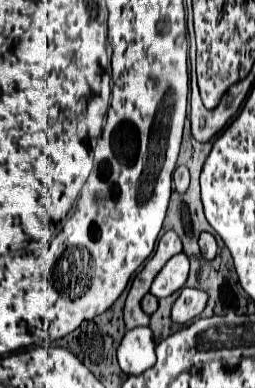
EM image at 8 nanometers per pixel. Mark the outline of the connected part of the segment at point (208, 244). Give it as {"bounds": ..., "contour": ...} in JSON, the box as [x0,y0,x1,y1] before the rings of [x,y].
{"bounds":[198,233,218,261],"contour":[[[200,233],[200,239],[198,239],[198,245],[202,249],[202,255],[210,261],[216,257],[216,251],[218,251],[218,245],[216,245],[216,239],[210,235],[210,233]]]}

